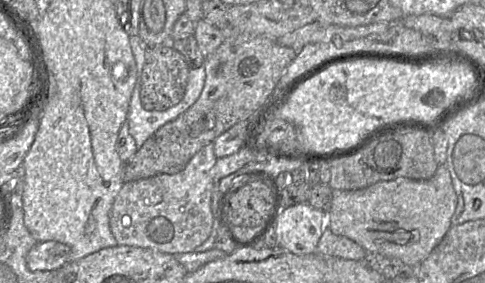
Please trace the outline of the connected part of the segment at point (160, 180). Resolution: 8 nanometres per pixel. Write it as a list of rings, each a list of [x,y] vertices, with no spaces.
[[[209,143],[203,146],[188,162],[186,167],[176,174],[160,174],[149,178],[123,183],[122,188],[117,194],[110,210],[110,229],[118,245],[137,246],[150,248],[168,254],[178,254],[193,252],[196,247],[201,245],[210,235],[213,224],[213,213],[211,210],[212,193],[215,188],[215,181],[211,176],[211,169],[214,167],[217,157],[214,153],[214,144]]]

